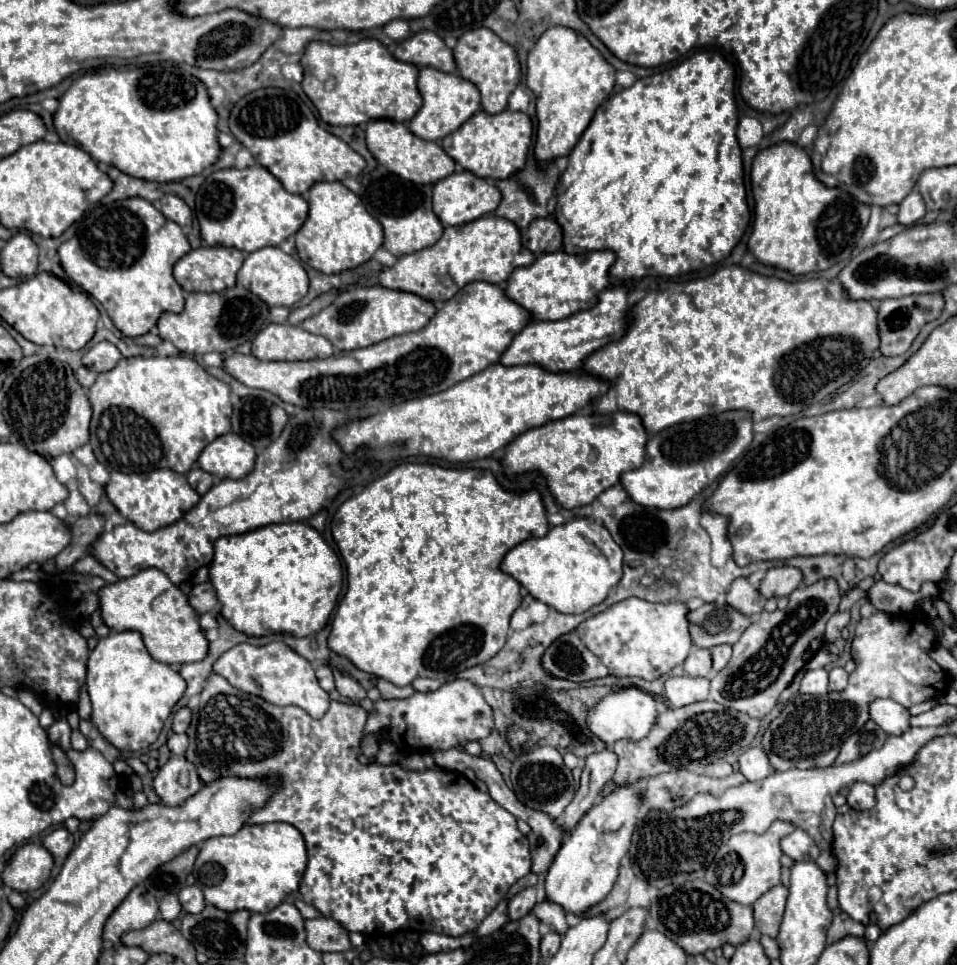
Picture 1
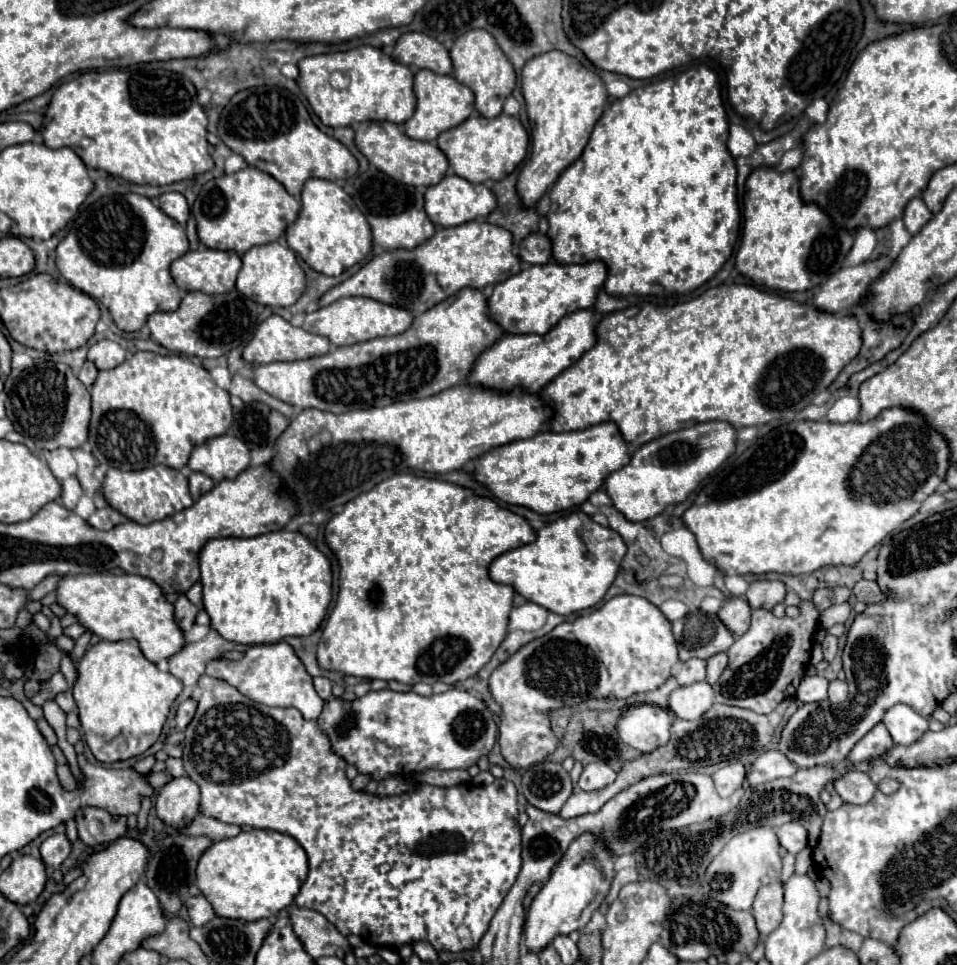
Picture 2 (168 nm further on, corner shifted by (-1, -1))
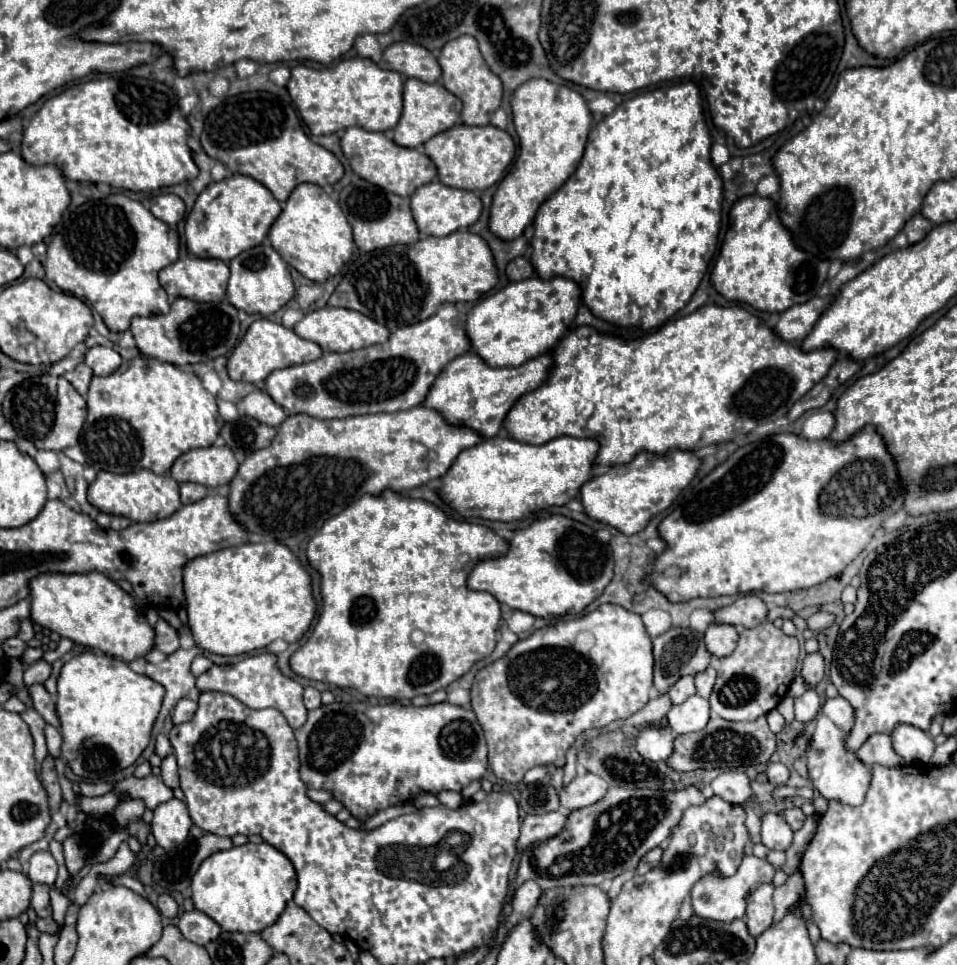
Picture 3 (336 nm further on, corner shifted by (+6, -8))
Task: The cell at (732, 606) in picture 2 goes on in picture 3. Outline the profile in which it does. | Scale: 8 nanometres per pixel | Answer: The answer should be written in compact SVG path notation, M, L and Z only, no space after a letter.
M711 624L705 632L703 642L713 658L725 658L727 654L731 654L731 650L735 650L737 638L739 638L739 634L737 634L735 626Z

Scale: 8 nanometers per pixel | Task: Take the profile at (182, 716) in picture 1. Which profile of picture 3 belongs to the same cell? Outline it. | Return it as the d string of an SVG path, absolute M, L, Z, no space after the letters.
M183 698L177 702L177 706L173 708L173 722L175 724L183 724L183 722L189 722L193 718L197 710L197 702L191 700L191 698Z

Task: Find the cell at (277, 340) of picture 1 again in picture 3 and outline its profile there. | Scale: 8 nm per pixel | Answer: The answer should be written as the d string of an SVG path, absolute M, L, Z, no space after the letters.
M261 318L261 320L255 320L249 326L243 340L231 352L231 356L227 360L227 372L229 372L231 380L241 380L241 382L255 384L255 382L263 382L273 370L303 364L303 362L311 362L311 360L317 360L321 354L323 352L315 342L297 336L293 330L285 328L283 324L275 324L267 318Z

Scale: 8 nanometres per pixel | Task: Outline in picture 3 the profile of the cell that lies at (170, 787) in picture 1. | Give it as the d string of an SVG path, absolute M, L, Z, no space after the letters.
M171 798L169 802L159 804L155 808L151 830L161 848L171 850L171 848L179 846L187 838L191 826L193 826L193 822L191 822L185 802Z

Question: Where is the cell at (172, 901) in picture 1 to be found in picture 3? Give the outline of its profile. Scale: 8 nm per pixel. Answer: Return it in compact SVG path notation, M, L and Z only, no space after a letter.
M161 894L159 900L157 900L157 906L159 906L159 912L165 918L175 918L177 912L179 912L179 906L177 906L177 902L175 902L175 898L171 894Z

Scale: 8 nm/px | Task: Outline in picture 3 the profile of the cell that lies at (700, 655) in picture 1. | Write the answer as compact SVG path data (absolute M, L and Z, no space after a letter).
M683 676L683 678L679 678L679 682L675 682L675 686L671 686L671 690L669 690L671 704L681 704L681 702L685 702L689 696L693 696L693 694L695 694L693 676Z

